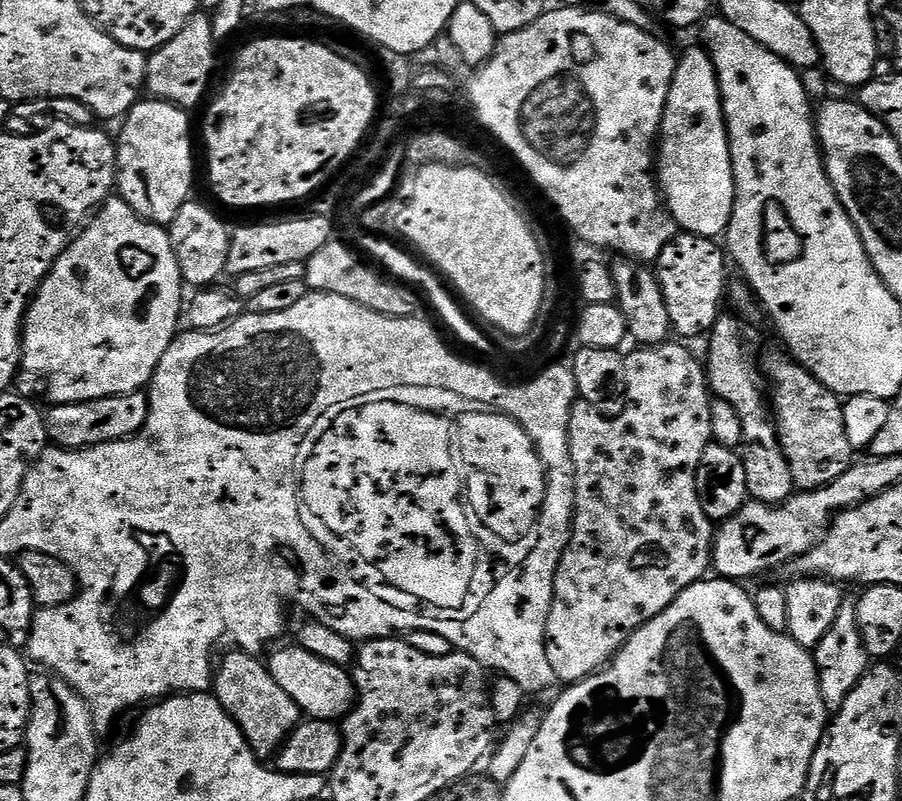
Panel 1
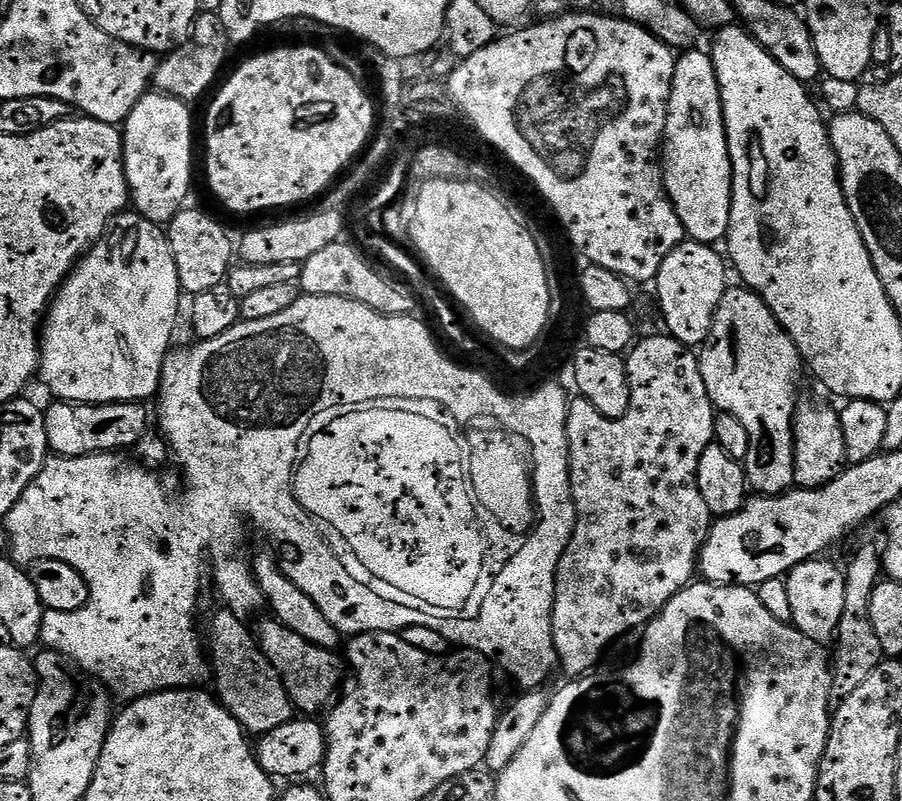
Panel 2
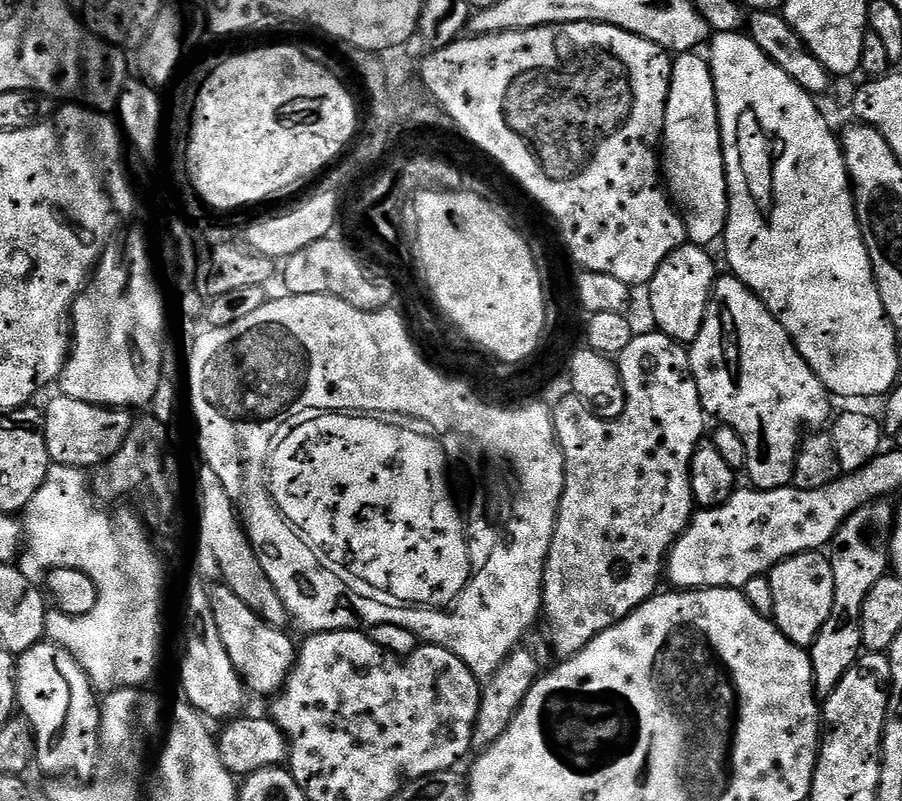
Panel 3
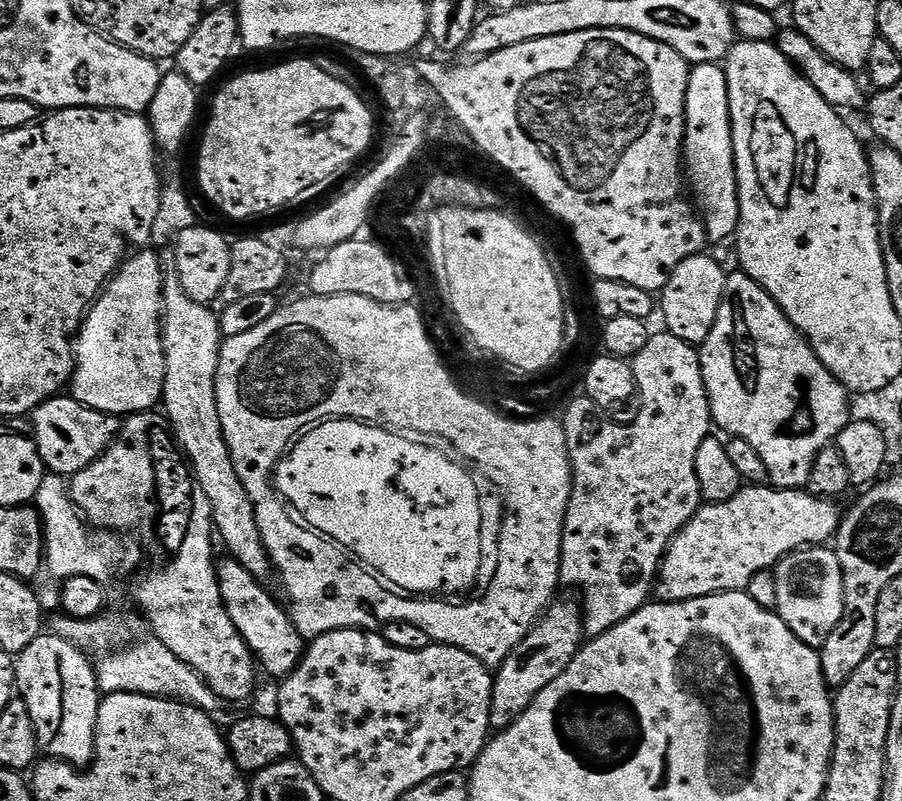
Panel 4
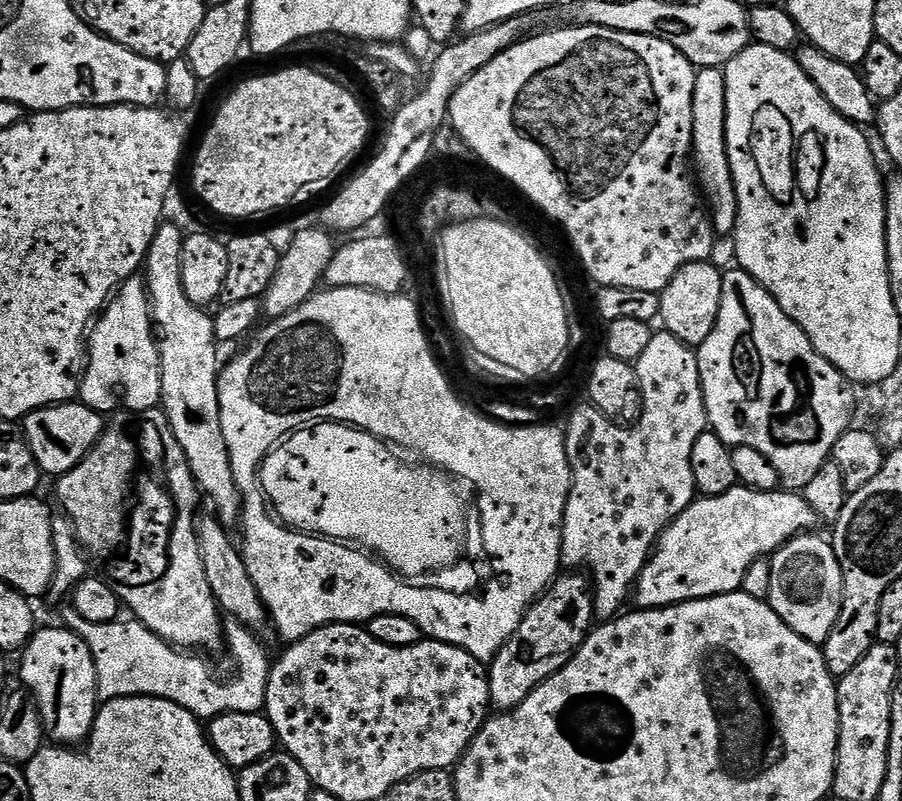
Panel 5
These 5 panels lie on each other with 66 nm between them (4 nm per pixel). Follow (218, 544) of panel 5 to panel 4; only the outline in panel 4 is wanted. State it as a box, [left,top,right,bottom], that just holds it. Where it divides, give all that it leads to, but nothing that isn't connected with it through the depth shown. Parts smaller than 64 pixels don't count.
[216,556,306,678]

